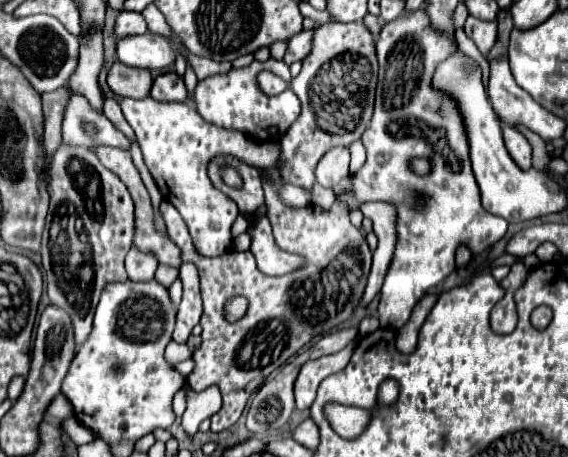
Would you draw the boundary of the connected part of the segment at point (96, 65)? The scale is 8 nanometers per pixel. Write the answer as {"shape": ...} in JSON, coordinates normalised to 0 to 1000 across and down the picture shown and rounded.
{"shape":[[[158,77],[151,94],[141,94],[141,138],[123,168],[123,190],[144,199],[173,243],[180,243],[180,204],[173,190],[173,160],[180,147],[180,77]]]}

